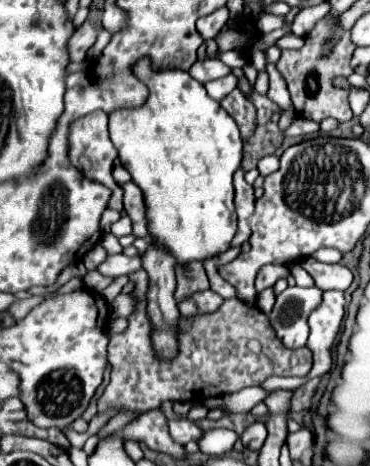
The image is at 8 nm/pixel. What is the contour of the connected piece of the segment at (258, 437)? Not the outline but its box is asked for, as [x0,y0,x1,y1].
[241,422,267,450]

